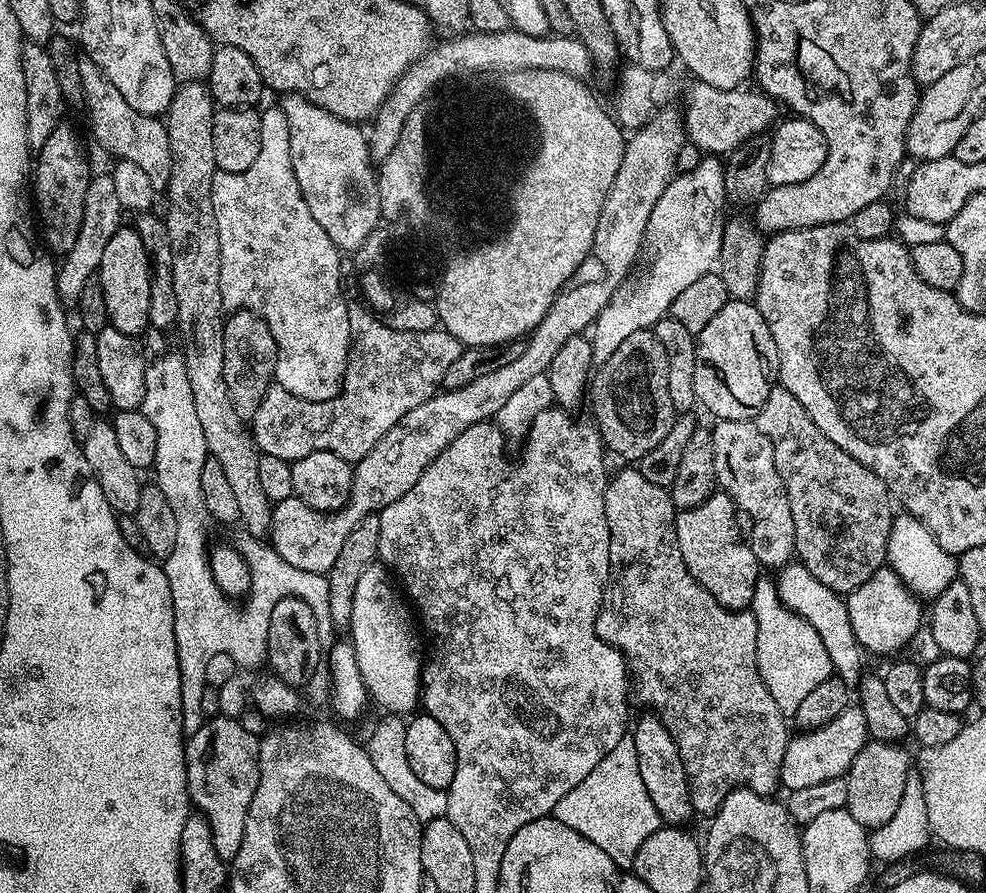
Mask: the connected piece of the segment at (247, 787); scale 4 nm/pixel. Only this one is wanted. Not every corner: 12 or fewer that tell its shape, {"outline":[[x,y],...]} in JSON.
{"outline":[[205,719],[184,746],[188,798],[230,862],[258,790],[260,740]]}

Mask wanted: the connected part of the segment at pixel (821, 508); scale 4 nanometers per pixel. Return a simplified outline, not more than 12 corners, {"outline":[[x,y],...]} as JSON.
{"outline":[[783,386],[754,423],[795,559],[847,594],[885,567],[894,504]]}

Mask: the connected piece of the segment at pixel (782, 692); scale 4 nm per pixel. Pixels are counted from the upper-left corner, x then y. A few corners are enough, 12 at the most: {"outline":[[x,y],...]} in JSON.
{"outline":[[788,608],[772,618],[780,646],[756,656],[778,710],[794,714],[833,675],[830,654]]}

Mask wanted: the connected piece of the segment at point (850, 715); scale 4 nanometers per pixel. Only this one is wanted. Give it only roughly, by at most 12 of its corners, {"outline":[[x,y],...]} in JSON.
{"outline":[[858,706],[789,739],[791,791],[843,777],[870,739]]}

